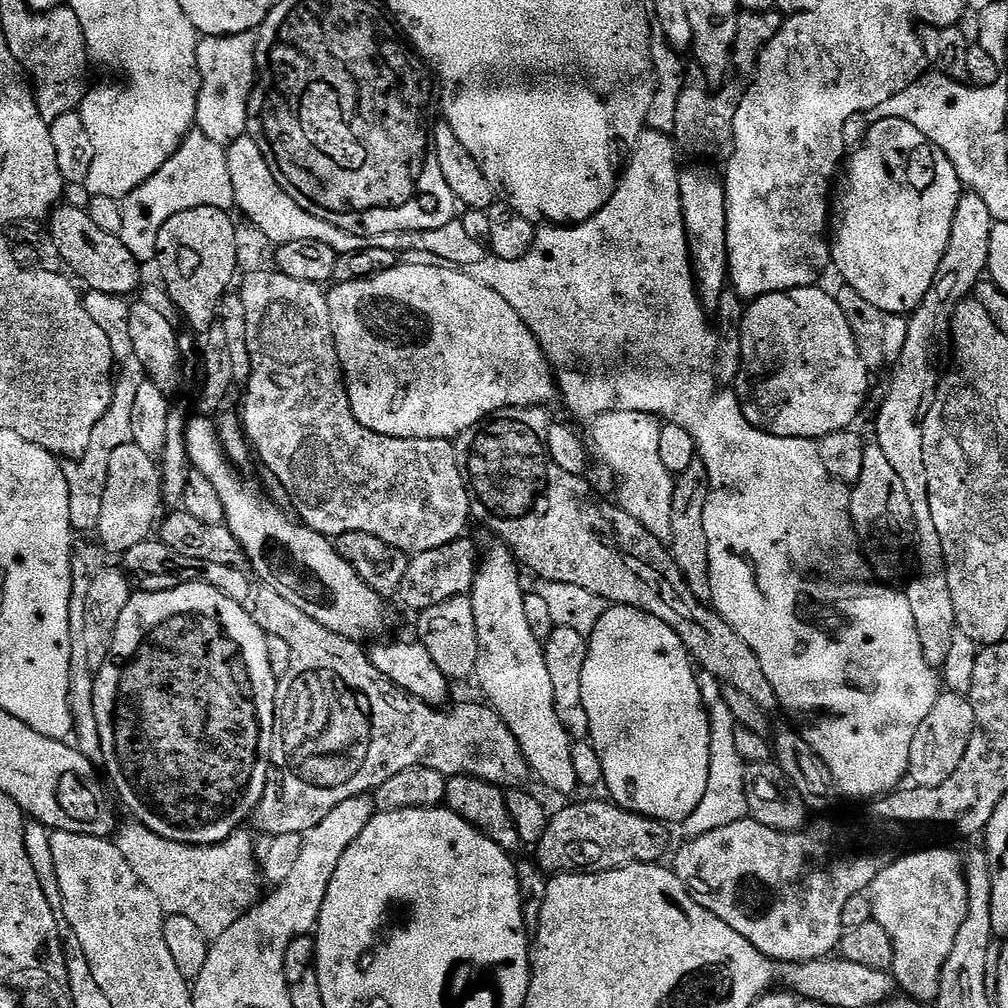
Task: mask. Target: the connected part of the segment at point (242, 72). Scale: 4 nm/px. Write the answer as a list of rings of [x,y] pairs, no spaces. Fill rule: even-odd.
[[[251,35],[204,36],[196,46],[200,94],[195,127],[210,142],[227,146],[248,131],[248,97],[256,82],[256,42]]]

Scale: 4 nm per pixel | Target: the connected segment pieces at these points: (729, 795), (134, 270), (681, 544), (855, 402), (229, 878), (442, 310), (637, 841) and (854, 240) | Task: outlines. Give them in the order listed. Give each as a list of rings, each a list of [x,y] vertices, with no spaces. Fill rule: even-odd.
[[[701,671],[698,676],[700,693],[704,708],[708,711],[710,722],[710,778],[706,782],[706,794],[702,794],[702,802],[694,814],[690,814],[687,831],[693,836],[710,834],[710,830],[718,830],[722,826],[730,826],[730,822],[738,822],[748,816],[746,802],[746,778],[744,759],[738,754],[734,742],[734,730],[738,727],[734,714],[730,714],[730,706],[726,706],[724,688],[714,674]]]
[[[61,203],[52,209],[48,222],[46,228],[49,233],[52,231],[52,244],[57,254],[76,271],[75,279],[85,280],[91,291],[124,298],[127,292],[139,286],[142,271],[140,261],[130,254],[130,250],[126,250],[119,235],[100,230],[91,221],[87,211]]]
[[[698,458],[675,477],[674,506],[670,506],[670,551],[674,562],[690,586],[691,593],[699,600],[711,601],[709,576],[709,546],[705,532],[705,506],[708,497],[708,472]]]
[[[813,286],[759,296],[747,305],[740,330],[743,371],[738,395],[745,418],[755,428],[775,436],[816,440],[855,425],[852,423],[859,418],[868,396],[870,369],[862,362],[846,314],[842,314],[831,291],[823,292],[820,286]]]
[[[127,823],[119,825],[114,843],[130,870],[158,898],[165,913],[190,918],[204,936],[222,935],[261,899],[251,827],[241,826],[217,844],[183,844],[154,834],[144,824]]]
[[[430,262],[432,264],[404,264],[397,263],[396,267],[386,270],[385,272],[377,272],[375,276],[365,276],[362,280],[345,280],[336,282],[327,289],[326,297],[328,300],[328,318],[332,324],[332,337],[336,343],[336,353],[340,359],[340,369],[344,371],[344,382],[348,386],[348,397],[350,404],[354,410],[354,416],[358,418],[358,422],[362,422],[362,426],[366,426],[368,430],[374,430],[383,436],[390,438],[414,438],[415,440],[452,440],[457,436],[461,436],[466,430],[470,430],[470,426],[474,426],[478,422],[482,422],[490,414],[494,414],[503,408],[532,408],[535,406],[551,405],[552,399],[558,396],[558,380],[554,375],[554,369],[547,356],[544,355],[542,346],[538,342],[538,338],[526,326],[526,322],[512,307],[510,302],[506,302],[506,298],[502,298],[502,294],[498,294],[490,286],[486,286],[482,282],[478,282],[478,278],[474,278],[467,270],[461,270],[459,267],[441,266],[439,263]]]
[[[604,800],[572,804],[549,819],[546,832],[534,846],[536,860],[547,874],[607,870],[627,864],[657,863],[661,859],[670,844],[667,825]]]
[[[898,118],[877,119],[869,123],[864,142],[847,157],[846,168],[847,164],[848,173],[844,176],[844,188],[848,192],[842,193],[837,200],[835,197],[834,211],[830,216],[831,263],[840,271],[840,276],[844,279],[841,281],[847,287],[858,290],[858,294],[862,294],[862,298],[866,298],[870,306],[878,306],[878,310],[885,314],[911,314],[922,302],[922,298],[926,298],[936,277],[938,266],[942,262],[942,254],[946,254],[946,246],[950,242],[950,230],[954,226],[954,210],[958,210],[958,202],[962,195],[960,176],[950,162],[950,158],[946,158],[946,154],[938,150],[938,146],[934,146],[926,138],[926,134],[922,134],[922,130],[914,130],[910,122],[902,122]]]

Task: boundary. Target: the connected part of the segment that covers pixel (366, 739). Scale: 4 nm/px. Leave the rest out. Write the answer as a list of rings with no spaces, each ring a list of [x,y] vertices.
[[[149,538],[138,542],[138,546],[130,546],[130,550],[122,553],[122,567],[125,572],[136,576],[153,576],[159,583],[164,586],[171,585],[173,582],[182,584],[205,584],[214,590],[218,590],[222,594],[226,594],[226,598],[230,598],[234,602],[238,602],[238,606],[242,606],[242,610],[246,610],[246,614],[250,614],[250,618],[254,618],[254,622],[268,636],[277,636],[283,638],[286,646],[290,646],[290,670],[286,670],[284,676],[279,677],[276,686],[276,735],[272,746],[272,762],[268,769],[268,781],[266,782],[266,790],[262,794],[262,798],[258,802],[254,813],[255,827],[265,832],[265,837],[271,838],[278,834],[303,834],[310,831],[314,826],[318,826],[318,822],[322,822],[322,818],[326,818],[326,814],[330,814],[330,810],[334,810],[334,806],[338,806],[338,802],[346,802],[346,798],[354,798],[355,796],[363,796],[371,793],[378,786],[382,786],[382,782],[386,782],[386,778],[394,778],[394,774],[400,774],[402,770],[408,770],[410,766],[430,766],[430,770],[438,770],[443,776],[477,776],[486,782],[496,784],[499,788],[505,790],[510,788],[523,788],[530,780],[528,771],[528,763],[522,754],[522,746],[518,746],[518,742],[514,738],[514,734],[510,734],[510,730],[506,726],[506,722],[502,722],[502,718],[487,703],[480,704],[460,704],[457,708],[449,707],[447,709],[448,716],[439,707],[422,702],[418,698],[414,698],[406,690],[402,690],[394,682],[390,682],[390,678],[386,678],[386,674],[382,674],[375,666],[372,665],[369,653],[364,652],[359,643],[355,640],[348,640],[345,636],[334,634],[322,626],[318,622],[314,622],[314,618],[310,618],[310,614],[305,614],[303,610],[298,610],[298,606],[294,606],[291,602],[286,602],[286,598],[282,598],[282,594],[274,586],[270,586],[257,578],[251,571],[245,570],[243,567],[231,564],[230,566],[222,566],[218,562],[206,562],[203,558],[186,558],[186,554],[178,554],[178,550],[170,550],[170,546],[166,546],[158,538]]]

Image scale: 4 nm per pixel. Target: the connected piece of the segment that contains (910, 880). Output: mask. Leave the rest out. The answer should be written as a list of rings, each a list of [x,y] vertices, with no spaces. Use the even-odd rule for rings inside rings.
[[[936,846],[921,847],[924,848],[921,852],[912,852],[909,856],[897,855],[876,875],[870,889],[872,919],[878,922],[878,926],[882,926],[882,930],[886,930],[886,934],[890,934],[890,942],[894,946],[890,969],[892,979],[896,981],[897,989],[913,1002],[935,1001],[942,978],[942,966],[950,956],[958,926],[962,926],[962,918],[966,916],[968,909],[961,853],[956,853],[952,848],[932,847]]]

